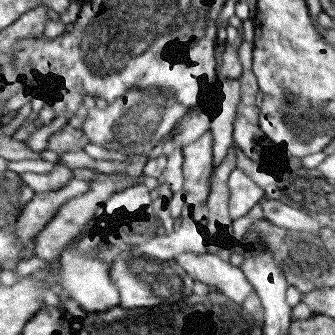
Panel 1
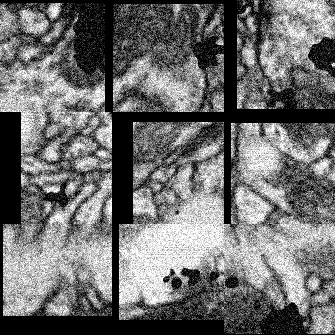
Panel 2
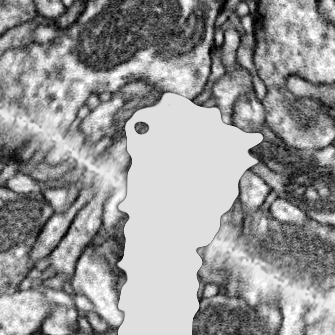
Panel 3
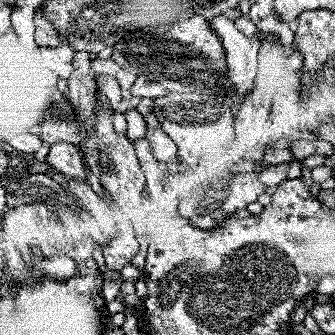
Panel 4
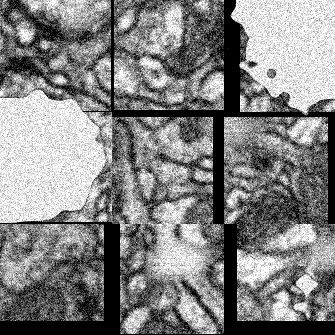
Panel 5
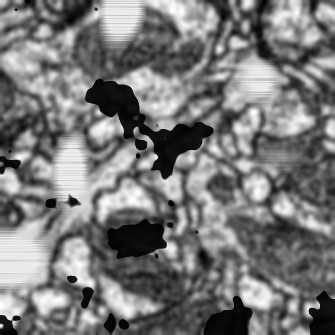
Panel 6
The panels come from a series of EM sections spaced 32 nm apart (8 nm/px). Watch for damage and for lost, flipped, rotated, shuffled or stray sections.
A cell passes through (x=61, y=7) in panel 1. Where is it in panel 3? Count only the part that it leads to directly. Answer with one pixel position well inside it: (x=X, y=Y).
(x=49, y=5)

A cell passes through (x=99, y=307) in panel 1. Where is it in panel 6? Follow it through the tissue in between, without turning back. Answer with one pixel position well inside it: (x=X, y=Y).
(x=72, y=265)

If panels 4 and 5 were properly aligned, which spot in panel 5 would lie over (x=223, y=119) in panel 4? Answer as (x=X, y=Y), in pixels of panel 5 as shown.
(x=202, y=241)

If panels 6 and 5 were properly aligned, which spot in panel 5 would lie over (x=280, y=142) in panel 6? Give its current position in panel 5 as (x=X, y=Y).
(x=185, y=47)

